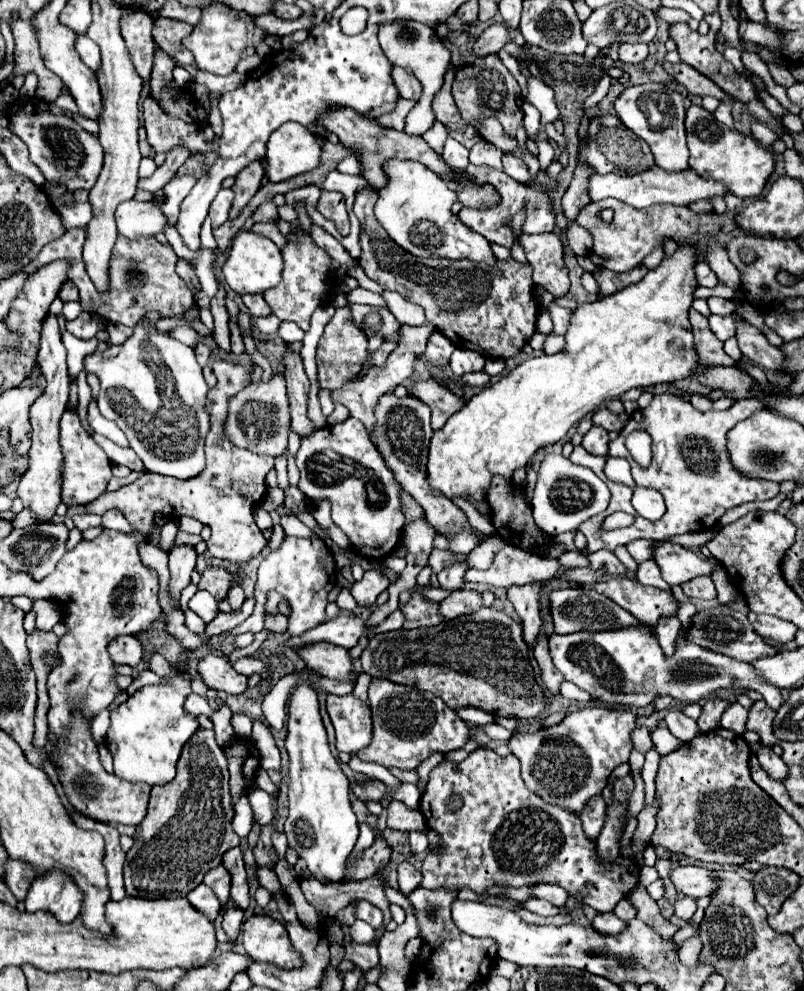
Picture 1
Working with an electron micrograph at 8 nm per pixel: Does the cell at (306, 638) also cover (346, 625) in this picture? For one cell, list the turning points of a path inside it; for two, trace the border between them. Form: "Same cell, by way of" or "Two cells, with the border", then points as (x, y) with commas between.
Same cell, by way of (326, 633)

